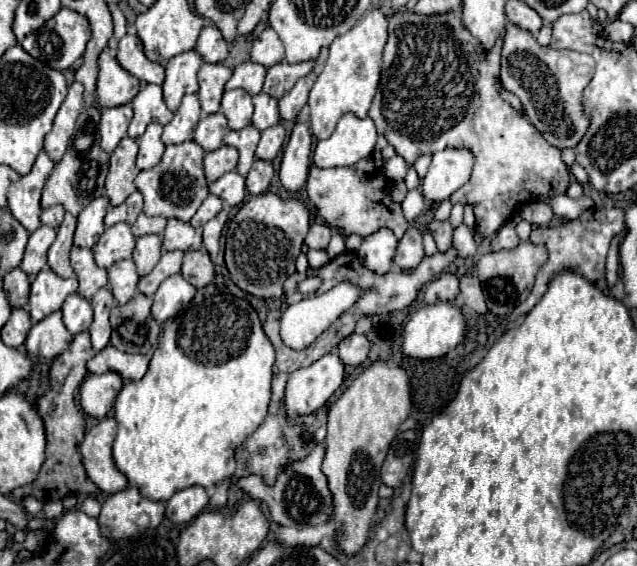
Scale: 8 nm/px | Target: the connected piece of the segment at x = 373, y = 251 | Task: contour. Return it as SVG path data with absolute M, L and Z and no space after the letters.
M381 229L379 233L373 233L371 237L363 239L357 257L363 263L363 267L367 267L369 271L385 275L391 271L395 249L397 249L395 235L389 229Z

